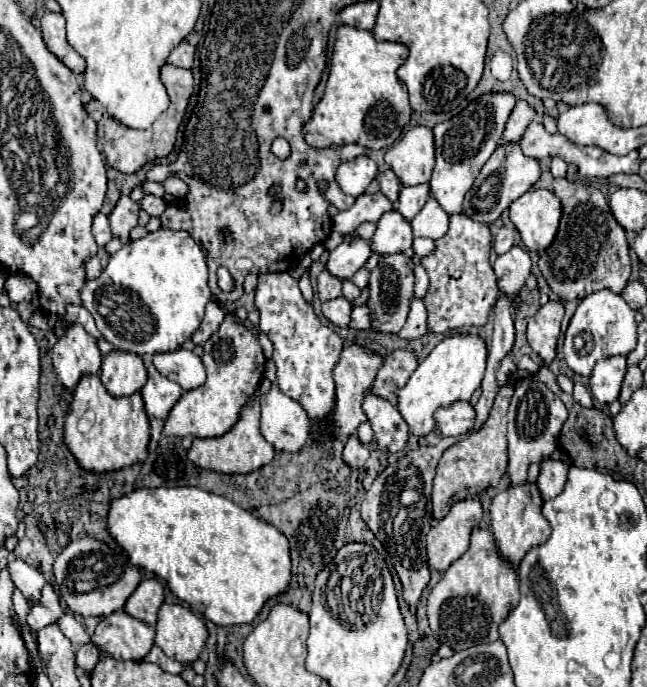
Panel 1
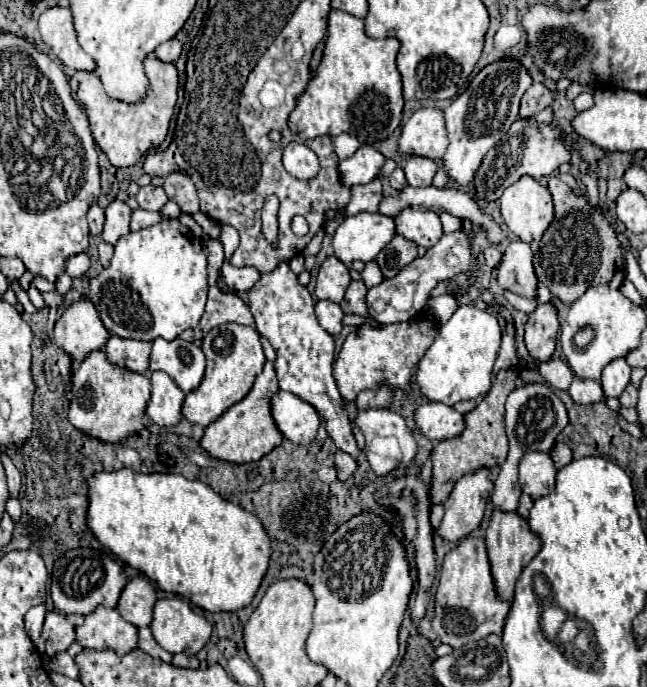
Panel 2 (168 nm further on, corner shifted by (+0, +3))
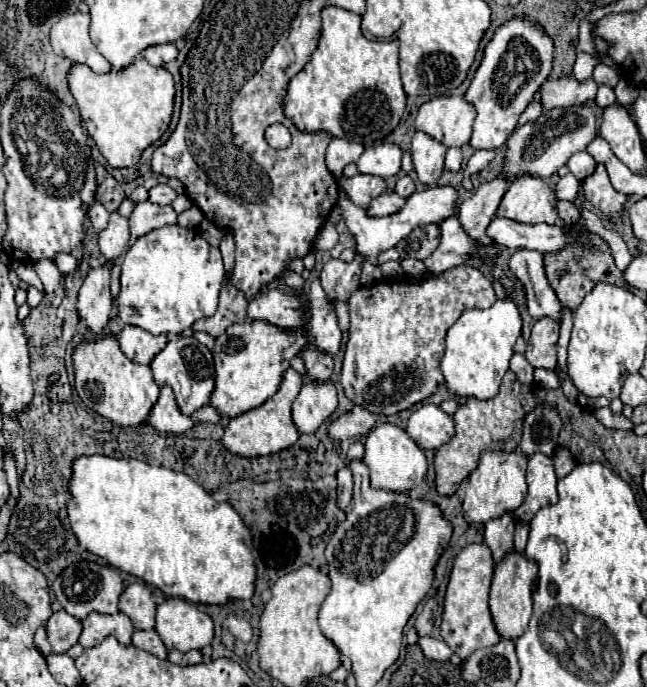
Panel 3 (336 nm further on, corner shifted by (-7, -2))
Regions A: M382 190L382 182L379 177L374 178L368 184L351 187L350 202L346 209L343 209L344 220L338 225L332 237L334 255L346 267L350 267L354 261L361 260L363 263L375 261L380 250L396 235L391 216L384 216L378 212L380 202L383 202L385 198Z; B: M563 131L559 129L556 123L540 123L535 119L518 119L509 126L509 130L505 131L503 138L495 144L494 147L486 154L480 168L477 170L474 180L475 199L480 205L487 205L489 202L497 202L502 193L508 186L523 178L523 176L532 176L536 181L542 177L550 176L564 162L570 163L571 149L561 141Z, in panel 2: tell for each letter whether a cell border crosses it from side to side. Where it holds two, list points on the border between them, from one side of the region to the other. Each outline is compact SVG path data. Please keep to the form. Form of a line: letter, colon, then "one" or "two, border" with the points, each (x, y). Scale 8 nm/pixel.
A: two, border (377, 212), (360, 212), (345, 217)
B: one

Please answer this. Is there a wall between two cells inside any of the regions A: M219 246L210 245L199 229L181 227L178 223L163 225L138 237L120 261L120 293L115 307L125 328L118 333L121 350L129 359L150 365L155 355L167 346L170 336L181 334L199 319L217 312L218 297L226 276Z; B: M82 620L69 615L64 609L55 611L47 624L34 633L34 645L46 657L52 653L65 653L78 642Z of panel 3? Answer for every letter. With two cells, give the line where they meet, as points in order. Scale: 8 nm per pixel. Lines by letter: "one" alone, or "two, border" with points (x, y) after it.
A: two, border (125, 324), (140, 326), (153, 334), (164, 333), (168, 337)
B: two, border (44, 625), (46, 638), (52, 652)

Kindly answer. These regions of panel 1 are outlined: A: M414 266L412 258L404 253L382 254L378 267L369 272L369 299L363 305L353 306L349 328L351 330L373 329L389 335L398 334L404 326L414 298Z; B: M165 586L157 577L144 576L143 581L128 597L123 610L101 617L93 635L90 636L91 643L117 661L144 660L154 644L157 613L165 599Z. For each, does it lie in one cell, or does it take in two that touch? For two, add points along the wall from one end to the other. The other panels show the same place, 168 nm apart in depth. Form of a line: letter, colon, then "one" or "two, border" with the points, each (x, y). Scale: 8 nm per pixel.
A: two, border (367, 301), (370, 309), (371, 328)
B: two, border (122, 610), (138, 619), (154, 628)

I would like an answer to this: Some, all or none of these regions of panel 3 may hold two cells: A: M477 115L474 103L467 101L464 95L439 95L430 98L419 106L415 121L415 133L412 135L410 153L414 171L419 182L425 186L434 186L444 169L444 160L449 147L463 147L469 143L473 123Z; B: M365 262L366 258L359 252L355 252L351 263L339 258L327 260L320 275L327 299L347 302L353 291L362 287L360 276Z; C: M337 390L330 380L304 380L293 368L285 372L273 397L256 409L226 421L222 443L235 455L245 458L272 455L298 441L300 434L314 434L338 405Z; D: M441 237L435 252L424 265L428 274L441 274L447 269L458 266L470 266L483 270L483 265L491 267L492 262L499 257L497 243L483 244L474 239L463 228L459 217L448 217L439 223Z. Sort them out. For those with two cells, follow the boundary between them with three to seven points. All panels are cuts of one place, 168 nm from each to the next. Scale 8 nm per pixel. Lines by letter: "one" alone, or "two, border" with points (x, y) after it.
A: two, border (416, 130), (420, 128), (447, 147)
B: one
C: two, border (305, 381), (291, 403), (291, 417), (300, 433)
D: one

